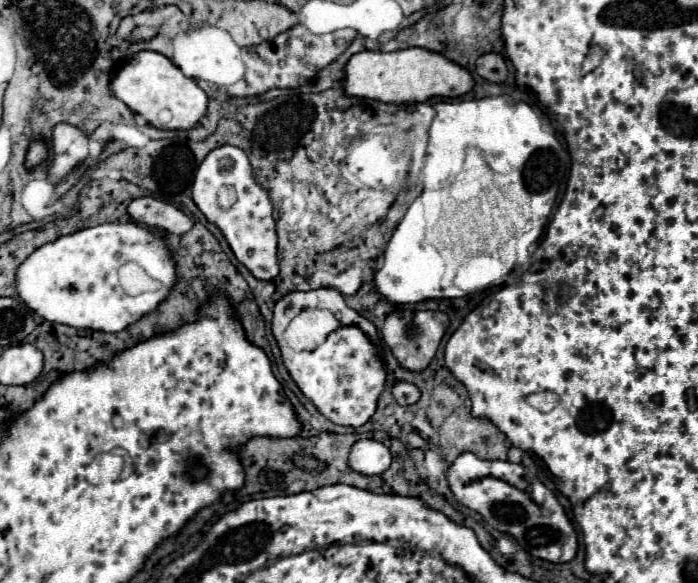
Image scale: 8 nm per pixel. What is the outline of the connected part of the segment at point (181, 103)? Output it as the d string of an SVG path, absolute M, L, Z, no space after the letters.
M143 50L125 60L111 76L109 90L135 114L143 116L145 122L163 130L193 128L207 112L207 94L195 84L193 78L187 78L167 56L159 52Z

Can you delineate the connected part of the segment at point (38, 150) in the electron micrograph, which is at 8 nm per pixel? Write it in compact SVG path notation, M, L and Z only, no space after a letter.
M33 140L29 144L29 150L27 150L27 168L33 168L37 166L39 162L43 162L47 158L47 148L45 148L45 142L43 140Z

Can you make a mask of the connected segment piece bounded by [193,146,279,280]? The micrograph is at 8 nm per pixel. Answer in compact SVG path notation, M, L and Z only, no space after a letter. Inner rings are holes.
M221 146L207 154L207 158L203 160L203 164L199 166L199 170L195 174L193 200L195 200L197 208L205 214L205 218L221 228L231 250L241 252L241 256L237 256L237 260L243 262L255 278L273 280L279 274L273 206L271 206L269 194L255 182L251 164L249 164L245 152L241 152L241 148ZM223 186L231 186L237 192L237 202L229 210L225 210L217 204L217 192Z

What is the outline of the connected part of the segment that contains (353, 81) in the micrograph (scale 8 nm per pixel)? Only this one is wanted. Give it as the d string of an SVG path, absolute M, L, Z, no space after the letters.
M405 48L395 52L363 50L349 58L343 74L345 96L381 100L397 106L427 102L429 98L459 98L473 88L473 78L465 68L423 48Z

